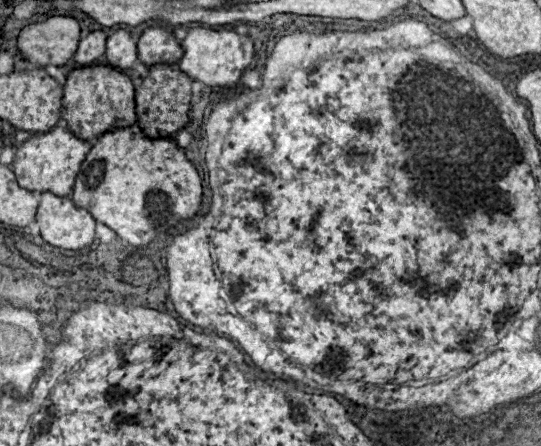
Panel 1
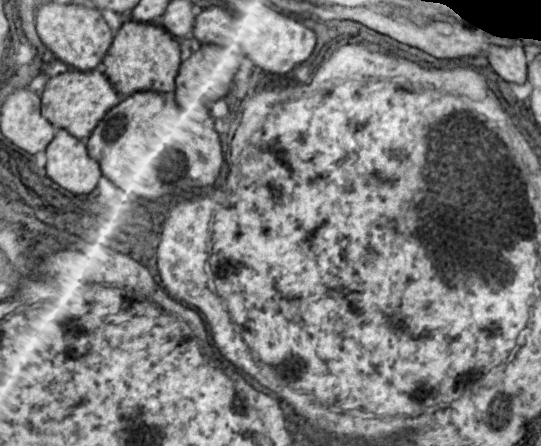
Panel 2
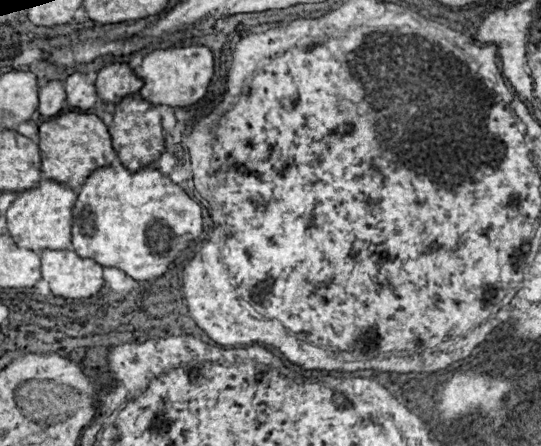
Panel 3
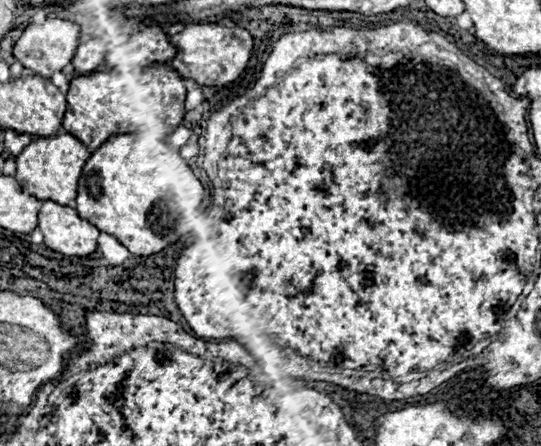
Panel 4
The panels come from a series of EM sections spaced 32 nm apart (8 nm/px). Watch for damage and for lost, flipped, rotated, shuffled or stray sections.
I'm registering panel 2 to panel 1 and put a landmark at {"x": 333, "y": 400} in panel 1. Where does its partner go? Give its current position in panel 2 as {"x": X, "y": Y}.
{"x": 277, "y": 404}

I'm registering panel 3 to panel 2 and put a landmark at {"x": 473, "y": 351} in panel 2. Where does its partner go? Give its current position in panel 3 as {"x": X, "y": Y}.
{"x": 511, "y": 230}

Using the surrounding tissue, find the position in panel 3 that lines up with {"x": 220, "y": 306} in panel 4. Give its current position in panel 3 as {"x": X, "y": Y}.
{"x": 236, "y": 314}

